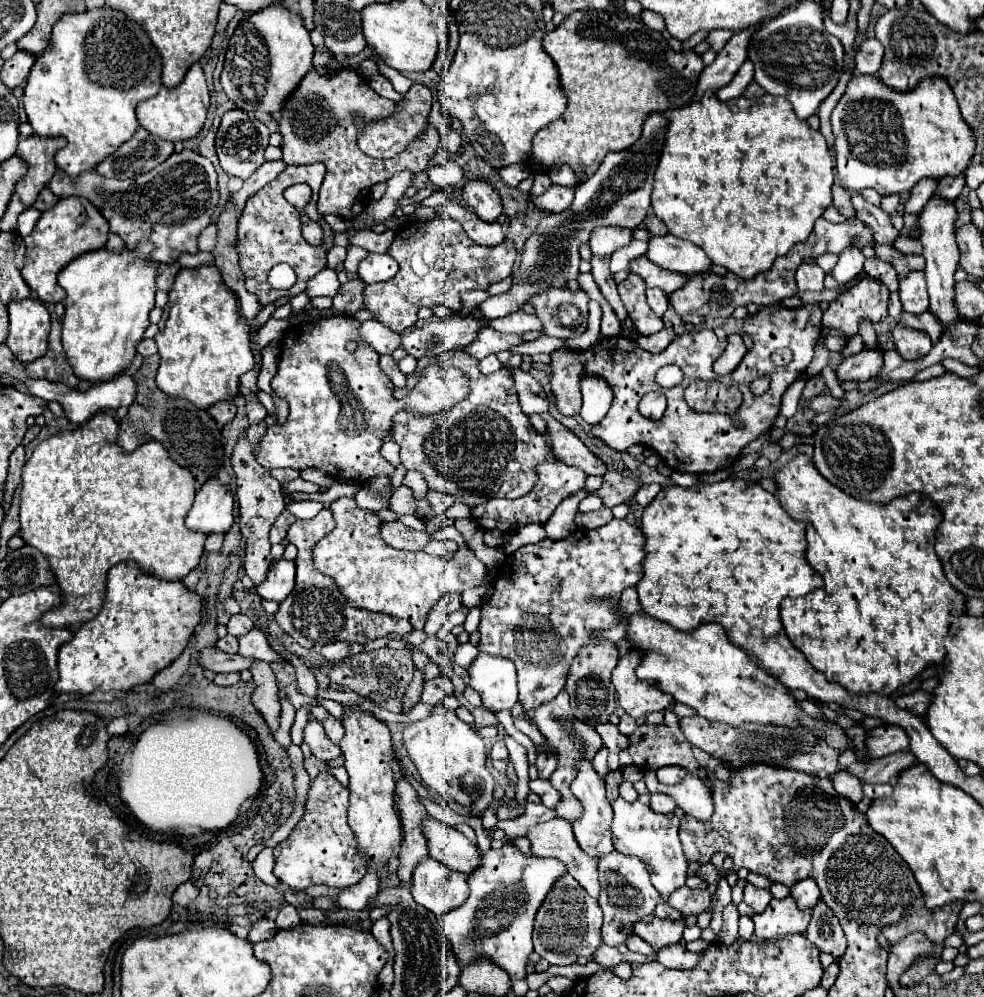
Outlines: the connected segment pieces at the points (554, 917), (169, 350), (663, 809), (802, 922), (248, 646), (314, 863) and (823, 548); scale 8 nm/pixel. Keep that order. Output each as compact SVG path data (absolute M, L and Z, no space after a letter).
M566 874L552 886L550 894L546 896L546 900L542 902L536 914L534 950L544 960L548 960L550 964L558 964L558 966L574 964L580 956L592 958L598 946L602 944L600 926L602 926L600 906L596 904L592 896L586 894L586 890L582 890L582 886L578 886L578 882L570 874Z
M214 264L182 268L168 294L170 300L162 316L164 326L154 336L160 354L156 386L164 394L186 398L204 410L212 402L232 400L238 394L240 376L254 368L250 328L242 318L236 294L222 282Z
M650 794L650 808L658 814L670 814L676 808L676 802L666 794Z
M788 896L784 900L772 898L770 906L762 914L754 914L756 936L764 940L782 940L790 934L804 934L810 924L812 912L798 910L796 902Z
M252 628L250 634L244 634L242 638L238 638L240 642L240 656L248 656L248 658L256 658L256 660L264 660L264 662L274 662L274 664L290 664L288 658L276 654L270 646L268 646L268 638L264 632L260 632L258 628Z
M322 770L310 784L304 816L294 826L292 834L274 848L274 874L300 892L314 884L348 888L360 882L366 874L366 860L356 848L356 834L352 832L348 818L348 788L342 786L328 770Z
M796 456L778 470L776 484L776 498L784 510L806 524L806 560L824 578L824 588L802 598L806 604L782 602L780 606L788 638L814 670L850 694L862 696L876 692L890 696L900 686L912 682L922 670L938 666L946 658L944 638L950 634L950 618L966 614L964 594L950 586L934 550L936 530L942 522L940 510L920 494L894 498L888 504L868 504L848 498L848 494L842 494L822 478L822 474L814 470L814 462L806 456Z

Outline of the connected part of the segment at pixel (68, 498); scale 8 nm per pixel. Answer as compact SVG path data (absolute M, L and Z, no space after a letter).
M98 412L84 426L40 442L24 466L20 532L26 544L38 548L46 556L62 588L62 606L46 612L42 616L42 624L64 628L92 620L100 612L106 596L108 570L118 562L134 560L156 578L182 580L202 558L206 534L190 530L184 524L196 494L194 474L174 464L158 440L150 440L126 454L116 444L116 436L116 418L112 414Z

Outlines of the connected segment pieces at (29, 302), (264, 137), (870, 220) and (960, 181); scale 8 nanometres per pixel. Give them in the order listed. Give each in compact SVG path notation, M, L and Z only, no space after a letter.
M24 298L8 304L10 312L10 336L6 346L14 356L28 364L46 354L48 332L50 332L50 312L40 300Z
M230 110L222 116L218 134L216 134L216 154L220 160L220 166L230 176L238 176L242 180L250 178L264 162L264 150L268 146L270 130L266 124L262 124L258 118L242 112L242 110Z
M861 194L852 196L851 201L857 218L873 231L874 241L877 244L892 244L900 232L892 226L890 216L882 208L866 203Z
M942 178L938 182L934 196L940 196L944 200L956 200L964 188L964 178Z

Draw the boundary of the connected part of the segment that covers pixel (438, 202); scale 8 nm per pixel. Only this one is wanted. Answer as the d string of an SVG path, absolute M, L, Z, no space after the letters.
M436 190L432 196L424 198L422 202L416 202L416 206L432 206L432 208L438 208L446 202L446 192L444 190Z

